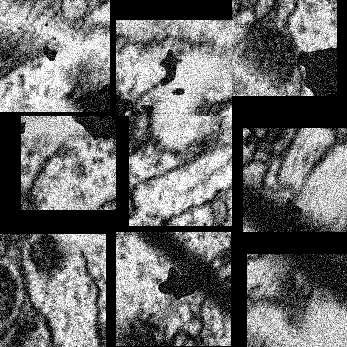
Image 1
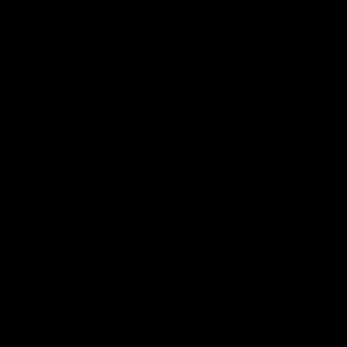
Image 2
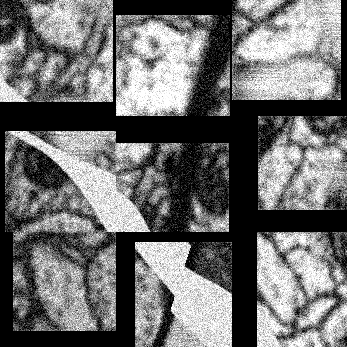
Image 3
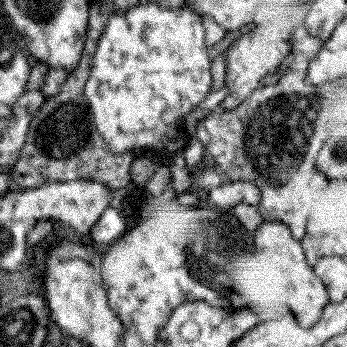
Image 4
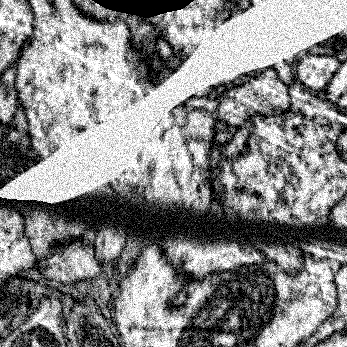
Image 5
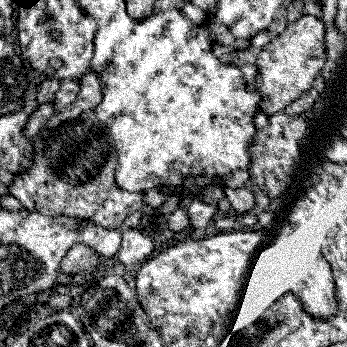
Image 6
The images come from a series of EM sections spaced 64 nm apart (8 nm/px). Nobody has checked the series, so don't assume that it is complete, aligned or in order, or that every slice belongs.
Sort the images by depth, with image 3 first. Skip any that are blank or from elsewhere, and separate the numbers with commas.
3, 4, 1, 6, 5

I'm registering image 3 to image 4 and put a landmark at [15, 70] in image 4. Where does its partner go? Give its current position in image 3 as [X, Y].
[14, 44]

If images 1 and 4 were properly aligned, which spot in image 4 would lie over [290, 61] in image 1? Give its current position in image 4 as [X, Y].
[87, 125]

